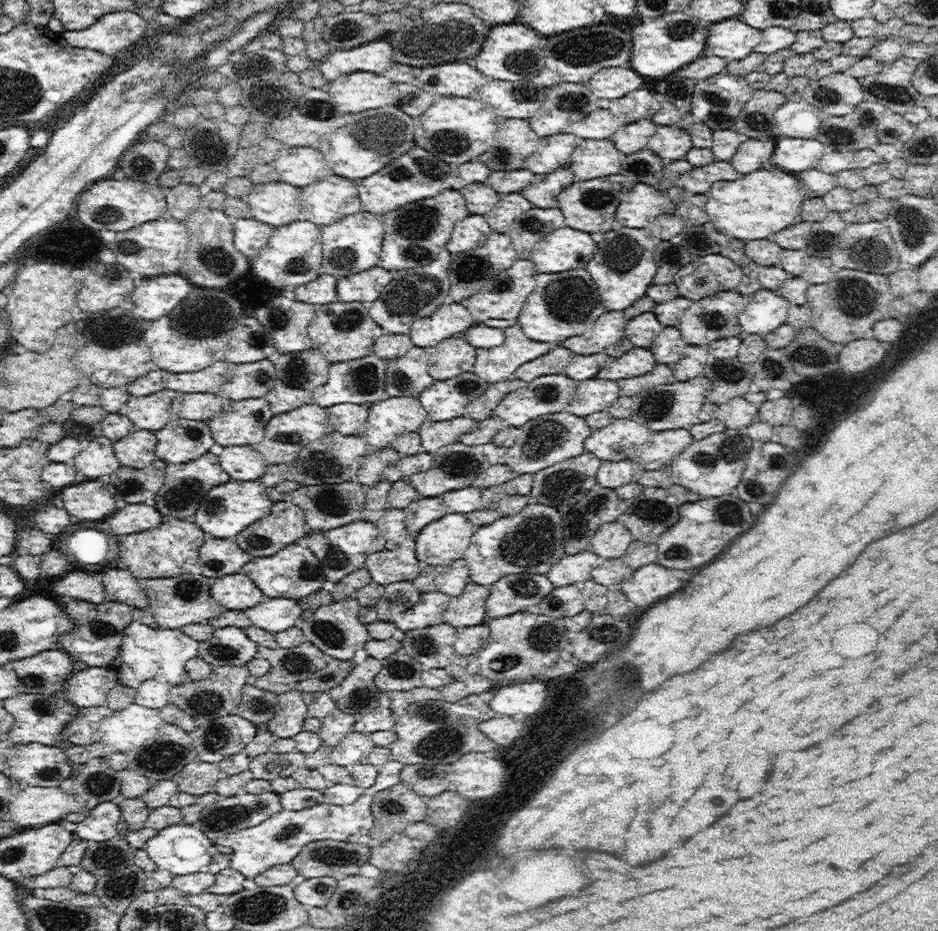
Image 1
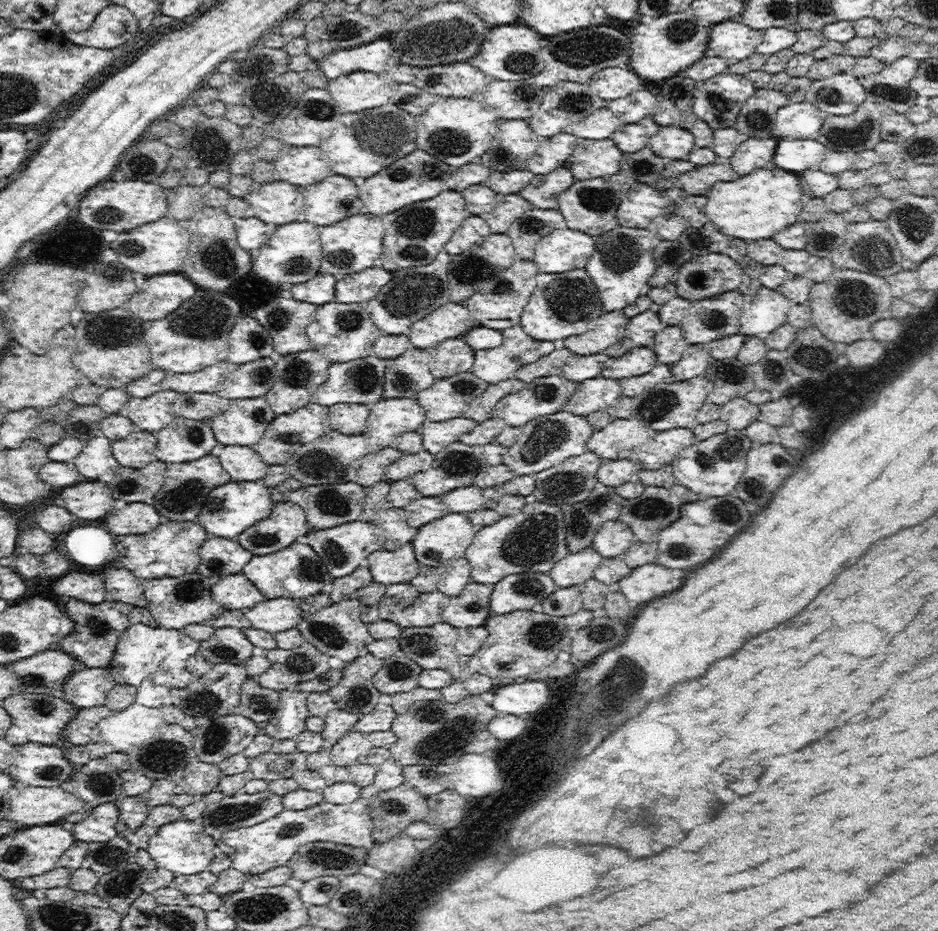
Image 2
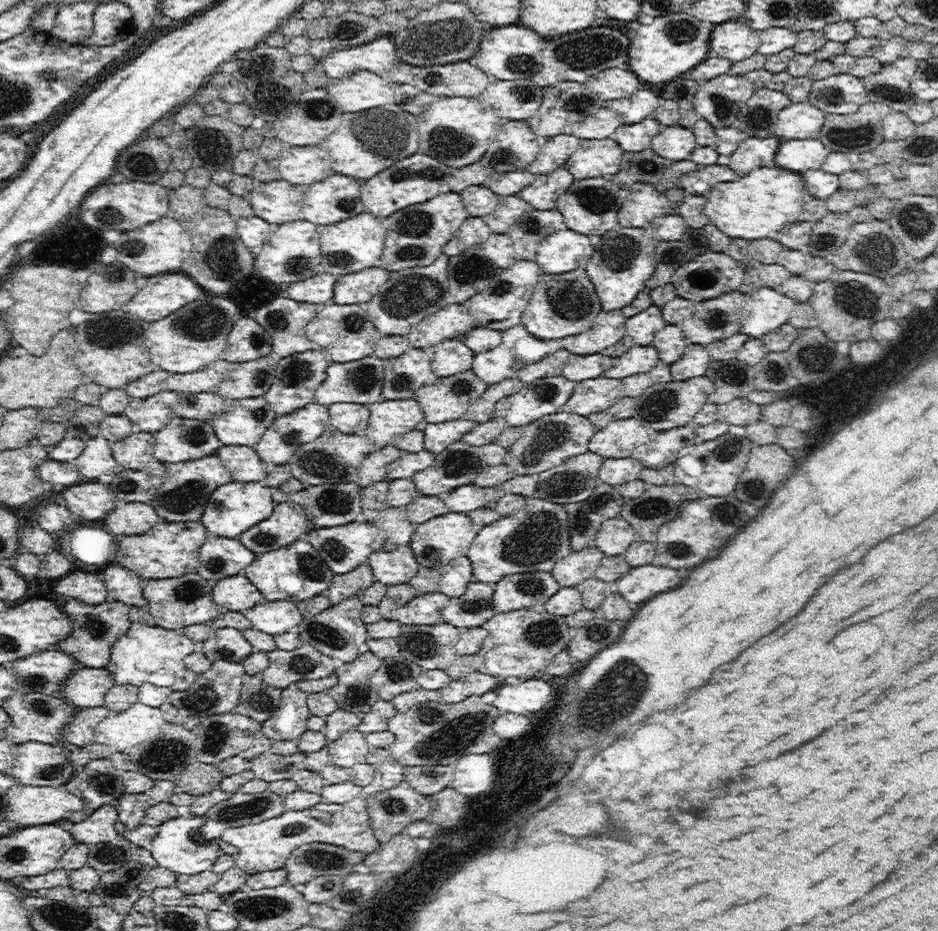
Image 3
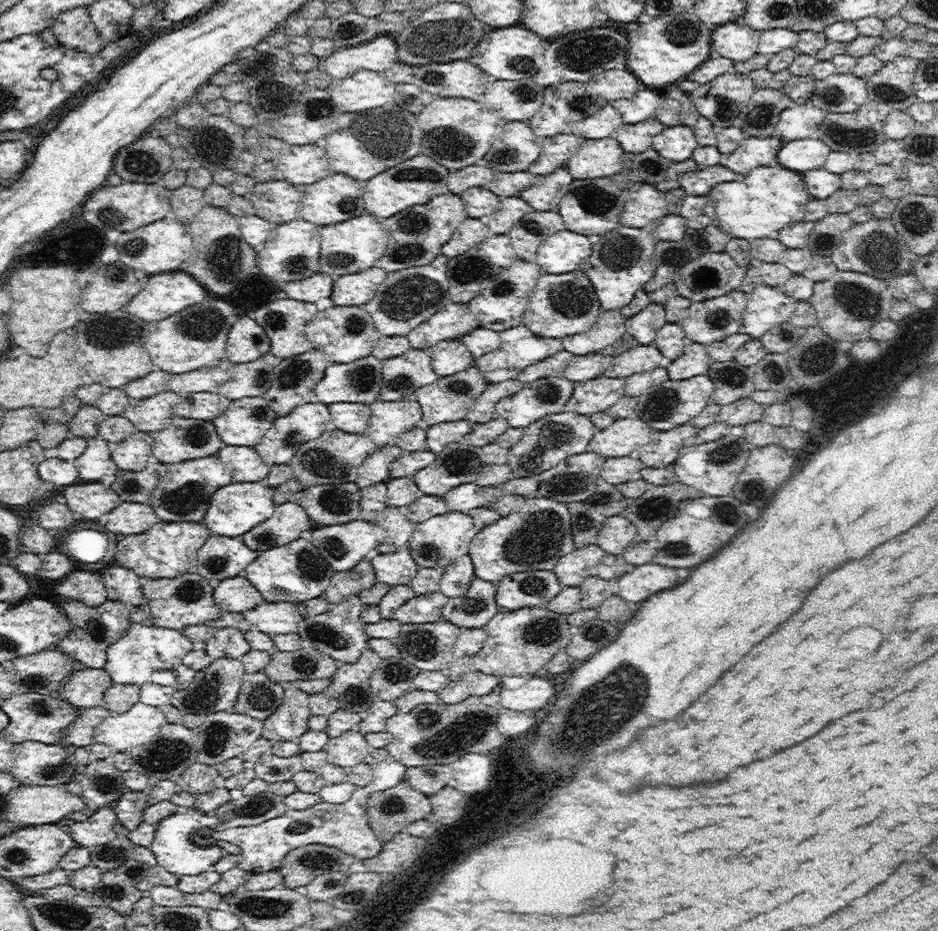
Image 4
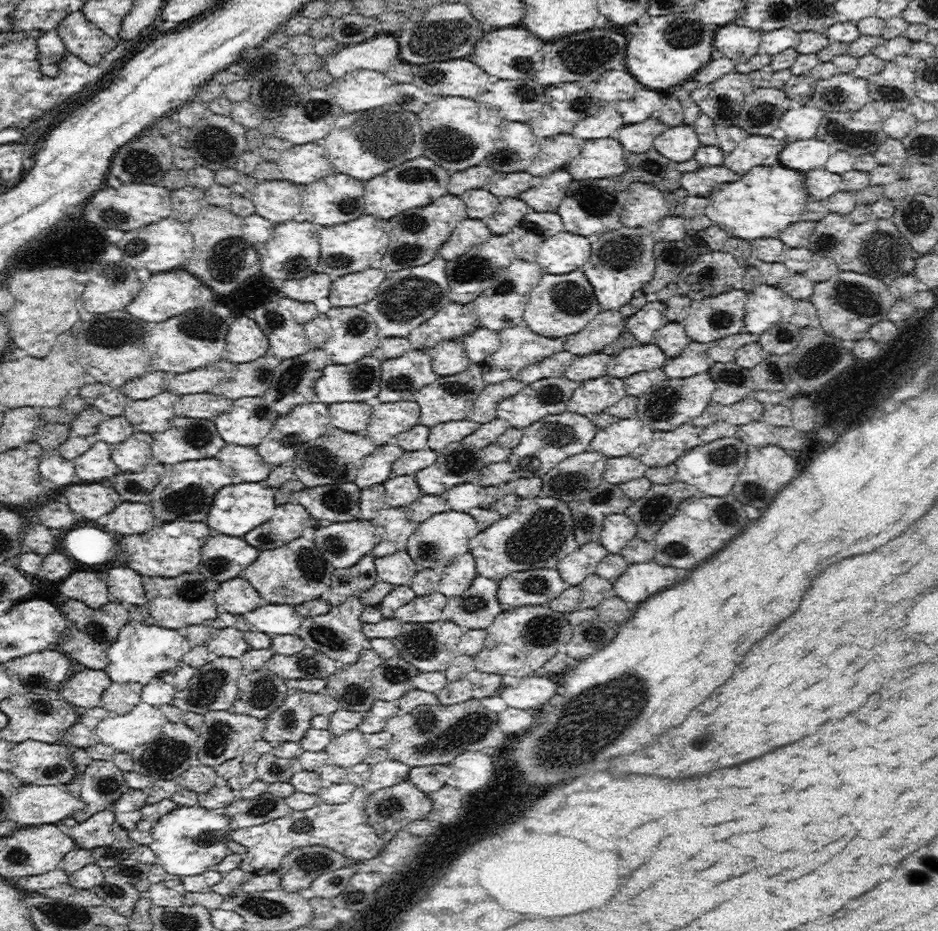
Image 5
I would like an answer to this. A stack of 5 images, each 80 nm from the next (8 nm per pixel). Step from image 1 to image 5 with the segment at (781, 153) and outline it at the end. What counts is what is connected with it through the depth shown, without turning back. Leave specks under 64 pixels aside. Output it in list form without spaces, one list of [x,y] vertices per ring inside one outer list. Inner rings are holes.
[[[818,138],[787,141],[784,150],[780,151],[780,162],[794,170],[814,170],[824,168],[830,158],[830,144]]]

